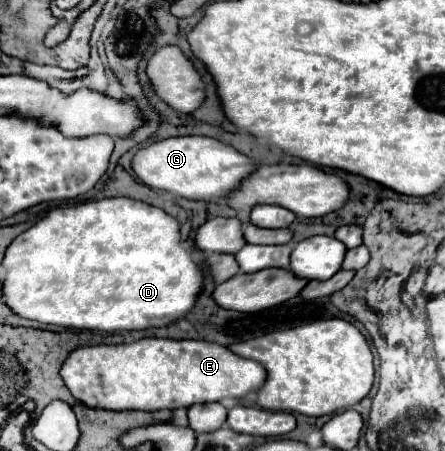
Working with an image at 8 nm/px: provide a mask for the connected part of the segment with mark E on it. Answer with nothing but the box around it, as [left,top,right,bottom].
[61,337,267,411]

